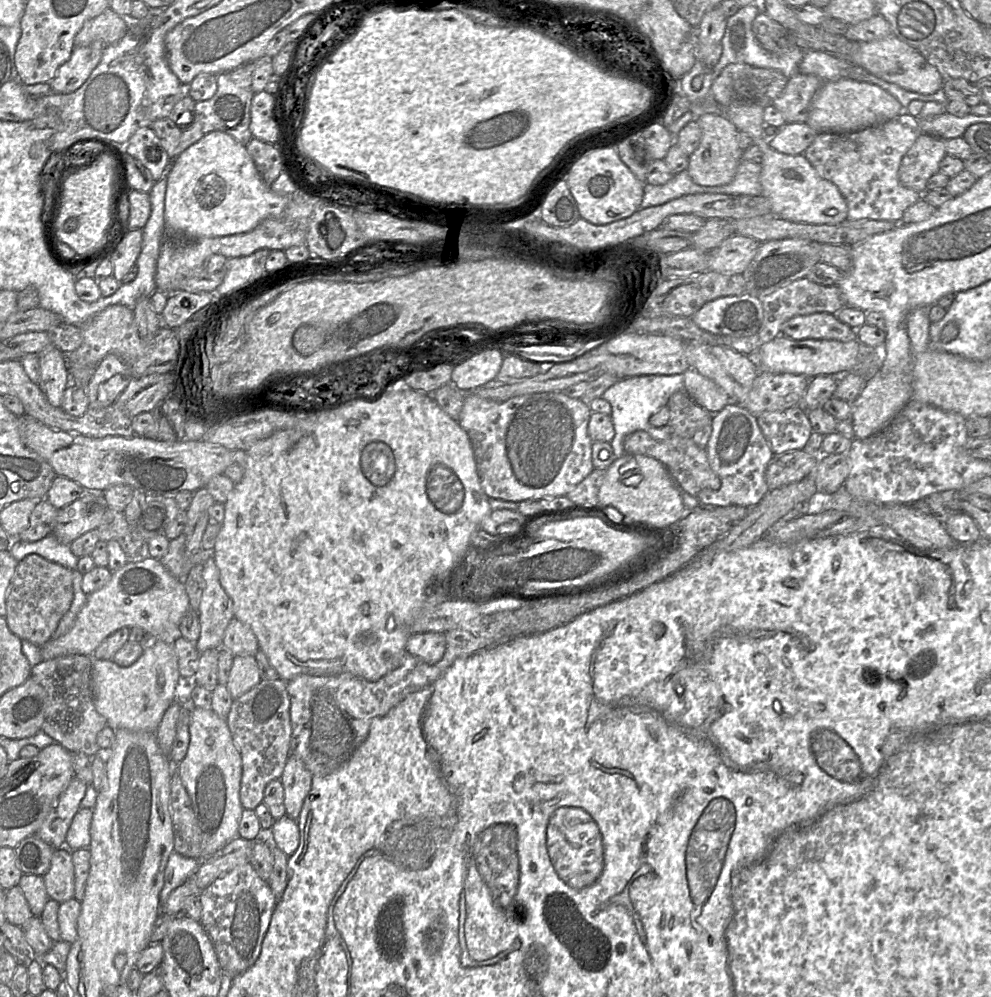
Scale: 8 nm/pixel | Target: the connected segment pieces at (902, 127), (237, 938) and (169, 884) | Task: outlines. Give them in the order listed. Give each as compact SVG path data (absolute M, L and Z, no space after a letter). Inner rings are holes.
M902 113L880 125L856 132L819 132L803 155L821 177L838 187L847 202L848 220L901 223L906 209L923 196L903 186L899 179L902 158L921 134L919 120Z
M250 862L239 865L216 879L199 895L201 924L213 942L223 973L237 976L257 961L276 906L276 898Z
M173 851L164 871L164 886L160 893L161 906L167 901L171 892L183 885L199 868L201 861L185 857Z

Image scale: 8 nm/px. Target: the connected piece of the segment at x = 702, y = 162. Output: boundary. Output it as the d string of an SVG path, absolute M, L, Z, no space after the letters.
M703 114L695 118L702 131L698 148L690 155L686 169L694 183L700 186L722 186L736 175L743 151L737 142L737 127L724 115Z

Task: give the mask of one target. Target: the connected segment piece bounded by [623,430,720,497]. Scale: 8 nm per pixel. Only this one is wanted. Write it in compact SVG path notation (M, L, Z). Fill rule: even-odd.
M637 430L625 437L623 446L625 453L644 454L657 459L666 467L679 489L693 497L697 497L704 488L717 490L720 487L720 480L709 465L706 448L698 447L692 438L673 433L670 438L658 441L647 432Z

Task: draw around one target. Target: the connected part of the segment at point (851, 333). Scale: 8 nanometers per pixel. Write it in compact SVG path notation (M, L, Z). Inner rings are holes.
M813 313L794 316L781 325L780 335L792 340L856 340L856 330L841 323L836 315Z

